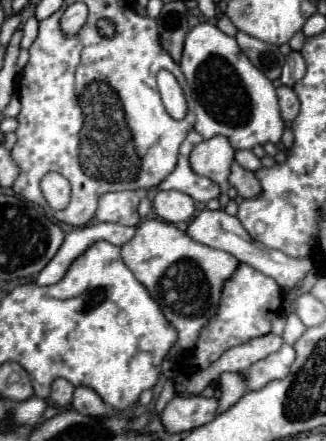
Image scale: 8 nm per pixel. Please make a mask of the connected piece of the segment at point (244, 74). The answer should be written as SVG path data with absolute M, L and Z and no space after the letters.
M201 22L189 30L179 64L195 100L195 130L205 140L213 134L223 134L235 150L251 150L267 142L281 142L285 122L279 114L275 86L249 62L235 38L221 32L213 22Z

